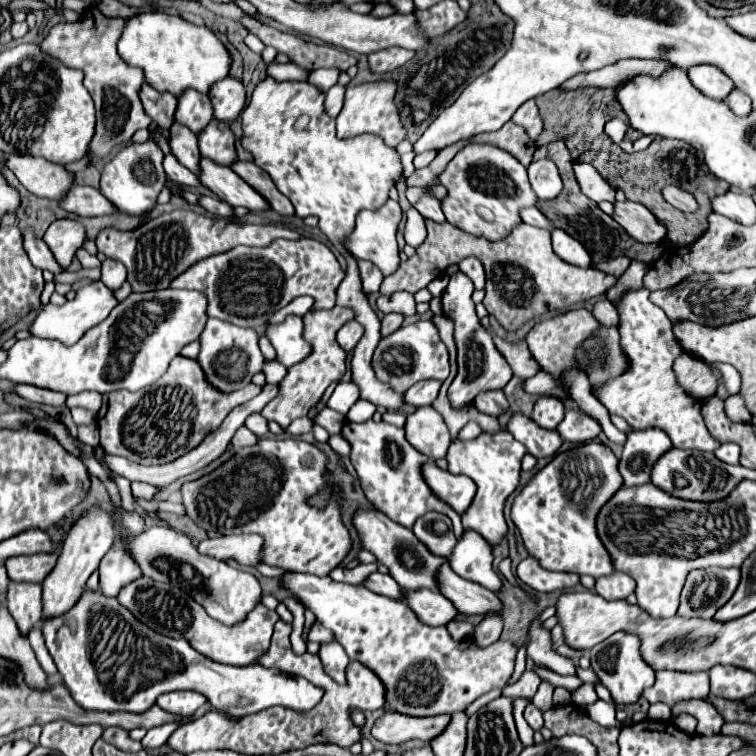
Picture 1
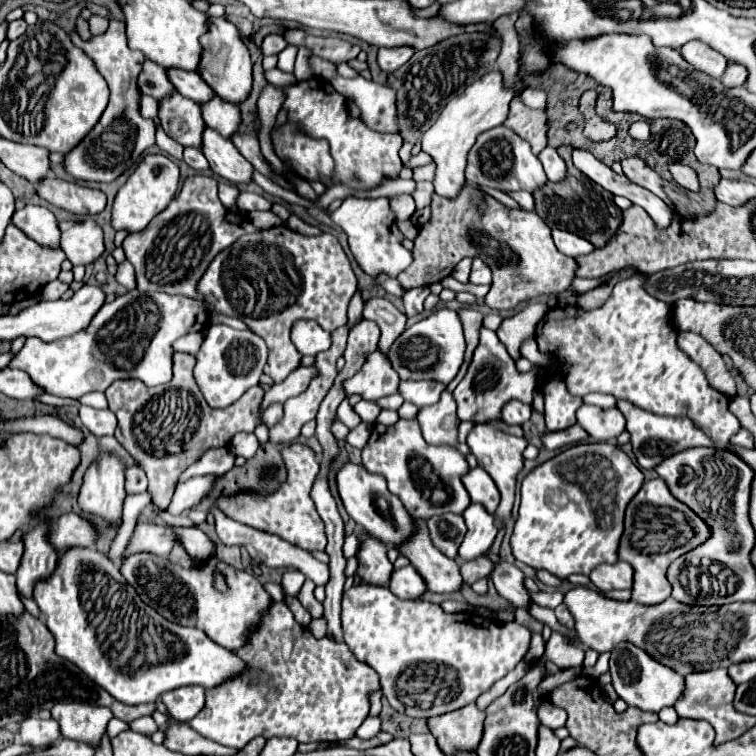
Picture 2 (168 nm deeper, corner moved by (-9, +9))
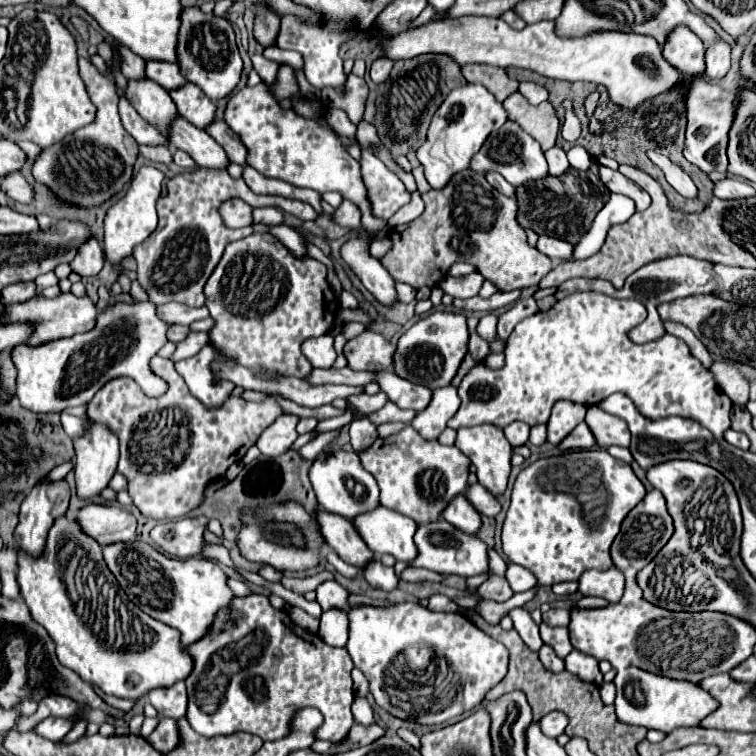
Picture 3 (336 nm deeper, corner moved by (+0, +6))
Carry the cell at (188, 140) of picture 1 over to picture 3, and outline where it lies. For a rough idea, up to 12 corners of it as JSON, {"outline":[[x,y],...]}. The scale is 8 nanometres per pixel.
{"outline":[[128,81],[132,107],[168,141],[176,105],[154,81]]}

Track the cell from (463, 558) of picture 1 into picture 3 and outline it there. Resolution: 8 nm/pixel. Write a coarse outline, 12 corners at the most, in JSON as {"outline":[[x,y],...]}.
{"outline":[[456,495],[442,517],[468,535],[482,527],[480,513]]}

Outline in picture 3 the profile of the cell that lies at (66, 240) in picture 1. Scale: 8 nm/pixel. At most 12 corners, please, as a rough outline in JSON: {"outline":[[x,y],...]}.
{"outline":[[94,237],[80,245],[70,267],[78,275],[96,275],[104,263]]}

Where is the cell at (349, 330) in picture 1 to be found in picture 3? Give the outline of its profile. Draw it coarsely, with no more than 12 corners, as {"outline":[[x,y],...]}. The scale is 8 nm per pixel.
{"outline":[[366,329],[344,345],[352,371],[392,367],[394,349]]}

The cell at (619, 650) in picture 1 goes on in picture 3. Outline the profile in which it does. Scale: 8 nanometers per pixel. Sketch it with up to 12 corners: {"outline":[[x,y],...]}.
{"outline":[[616,671],[616,715],[670,733],[718,703],[694,683]]}

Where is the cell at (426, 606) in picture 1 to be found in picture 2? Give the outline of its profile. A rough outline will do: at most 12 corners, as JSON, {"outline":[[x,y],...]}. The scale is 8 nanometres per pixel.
{"outline":[[413,566],[393,570],[389,590],[399,598],[419,598],[425,582]]}

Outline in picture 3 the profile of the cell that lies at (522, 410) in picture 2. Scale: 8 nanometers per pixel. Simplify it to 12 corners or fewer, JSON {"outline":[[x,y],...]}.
{"outline":[[514,421],[504,427],[512,445],[528,441],[528,425]]}

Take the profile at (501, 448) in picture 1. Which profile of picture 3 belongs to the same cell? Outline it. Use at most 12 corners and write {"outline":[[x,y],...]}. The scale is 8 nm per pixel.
{"outline":[[494,425],[458,429],[456,447],[494,497],[506,491],[512,445]]}

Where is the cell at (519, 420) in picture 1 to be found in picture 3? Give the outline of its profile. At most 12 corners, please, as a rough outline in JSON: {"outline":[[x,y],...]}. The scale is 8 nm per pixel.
{"outline":[[586,423],[558,445],[562,451],[590,449],[596,445]]}

